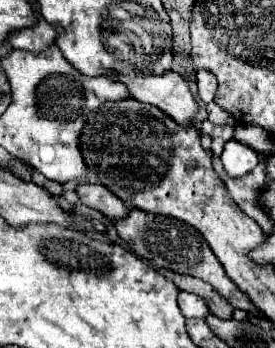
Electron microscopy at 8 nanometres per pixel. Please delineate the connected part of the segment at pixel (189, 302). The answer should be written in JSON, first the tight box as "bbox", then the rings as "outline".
{"bbox":[178,292,210,318],"outline":[[[180,292],[178,304],[180,304],[180,310],[186,318],[206,318],[210,314],[210,308],[208,308],[206,300],[202,300],[198,294]]]}

